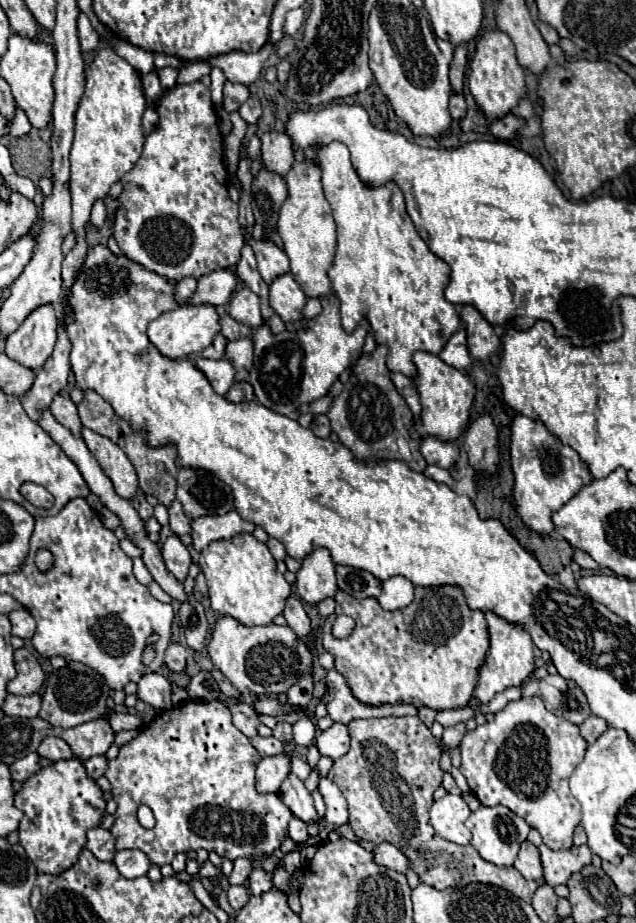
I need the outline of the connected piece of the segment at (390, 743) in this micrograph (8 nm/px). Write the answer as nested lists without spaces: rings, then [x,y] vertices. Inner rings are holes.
[[[386,716],[372,720],[352,720],[348,724],[350,750],[334,762],[328,778],[340,788],[348,800],[348,824],[368,842],[390,842],[404,852],[408,866],[420,880],[436,890],[462,888],[466,884],[490,884],[508,890],[510,894],[532,900],[536,882],[524,880],[514,866],[496,866],[480,860],[476,848],[458,846],[440,838],[432,824],[428,810],[434,802],[432,794],[442,784],[440,754],[442,742],[432,736],[430,728],[418,716]],[[394,770],[404,782],[394,782]]]

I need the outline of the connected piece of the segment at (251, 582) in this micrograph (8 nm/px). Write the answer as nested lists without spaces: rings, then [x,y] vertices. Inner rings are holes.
[[[238,534],[232,540],[212,542],[200,552],[198,562],[206,576],[210,602],[216,612],[232,616],[244,626],[270,624],[278,614],[282,614],[286,598],[290,596],[290,584],[284,580],[284,574],[276,570],[276,560],[268,546],[258,542],[252,534]]]

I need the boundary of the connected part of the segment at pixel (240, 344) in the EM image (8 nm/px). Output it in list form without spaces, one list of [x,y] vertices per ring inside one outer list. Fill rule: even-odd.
[[[240,338],[228,342],[226,358],[232,360],[232,364],[236,364],[236,382],[246,380],[252,368],[252,338]]]

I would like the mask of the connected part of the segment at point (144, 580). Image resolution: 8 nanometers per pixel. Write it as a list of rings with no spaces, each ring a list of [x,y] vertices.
[[[140,557],[133,558],[133,574],[141,584],[148,586],[153,581],[152,576]]]

